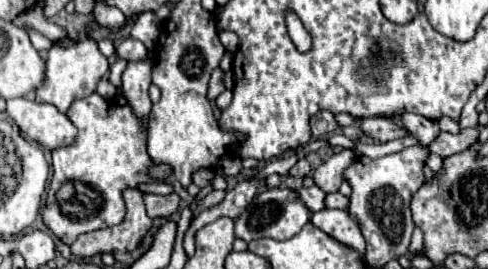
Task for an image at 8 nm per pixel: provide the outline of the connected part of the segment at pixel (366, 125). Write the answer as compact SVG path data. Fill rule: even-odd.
M381 117L361 119L361 121L359 121L359 127L361 127L361 131L363 131L367 137L371 137L373 141L379 141L379 143L387 143L387 141L391 141L391 139L409 135L407 131L399 129L391 119L381 119Z

